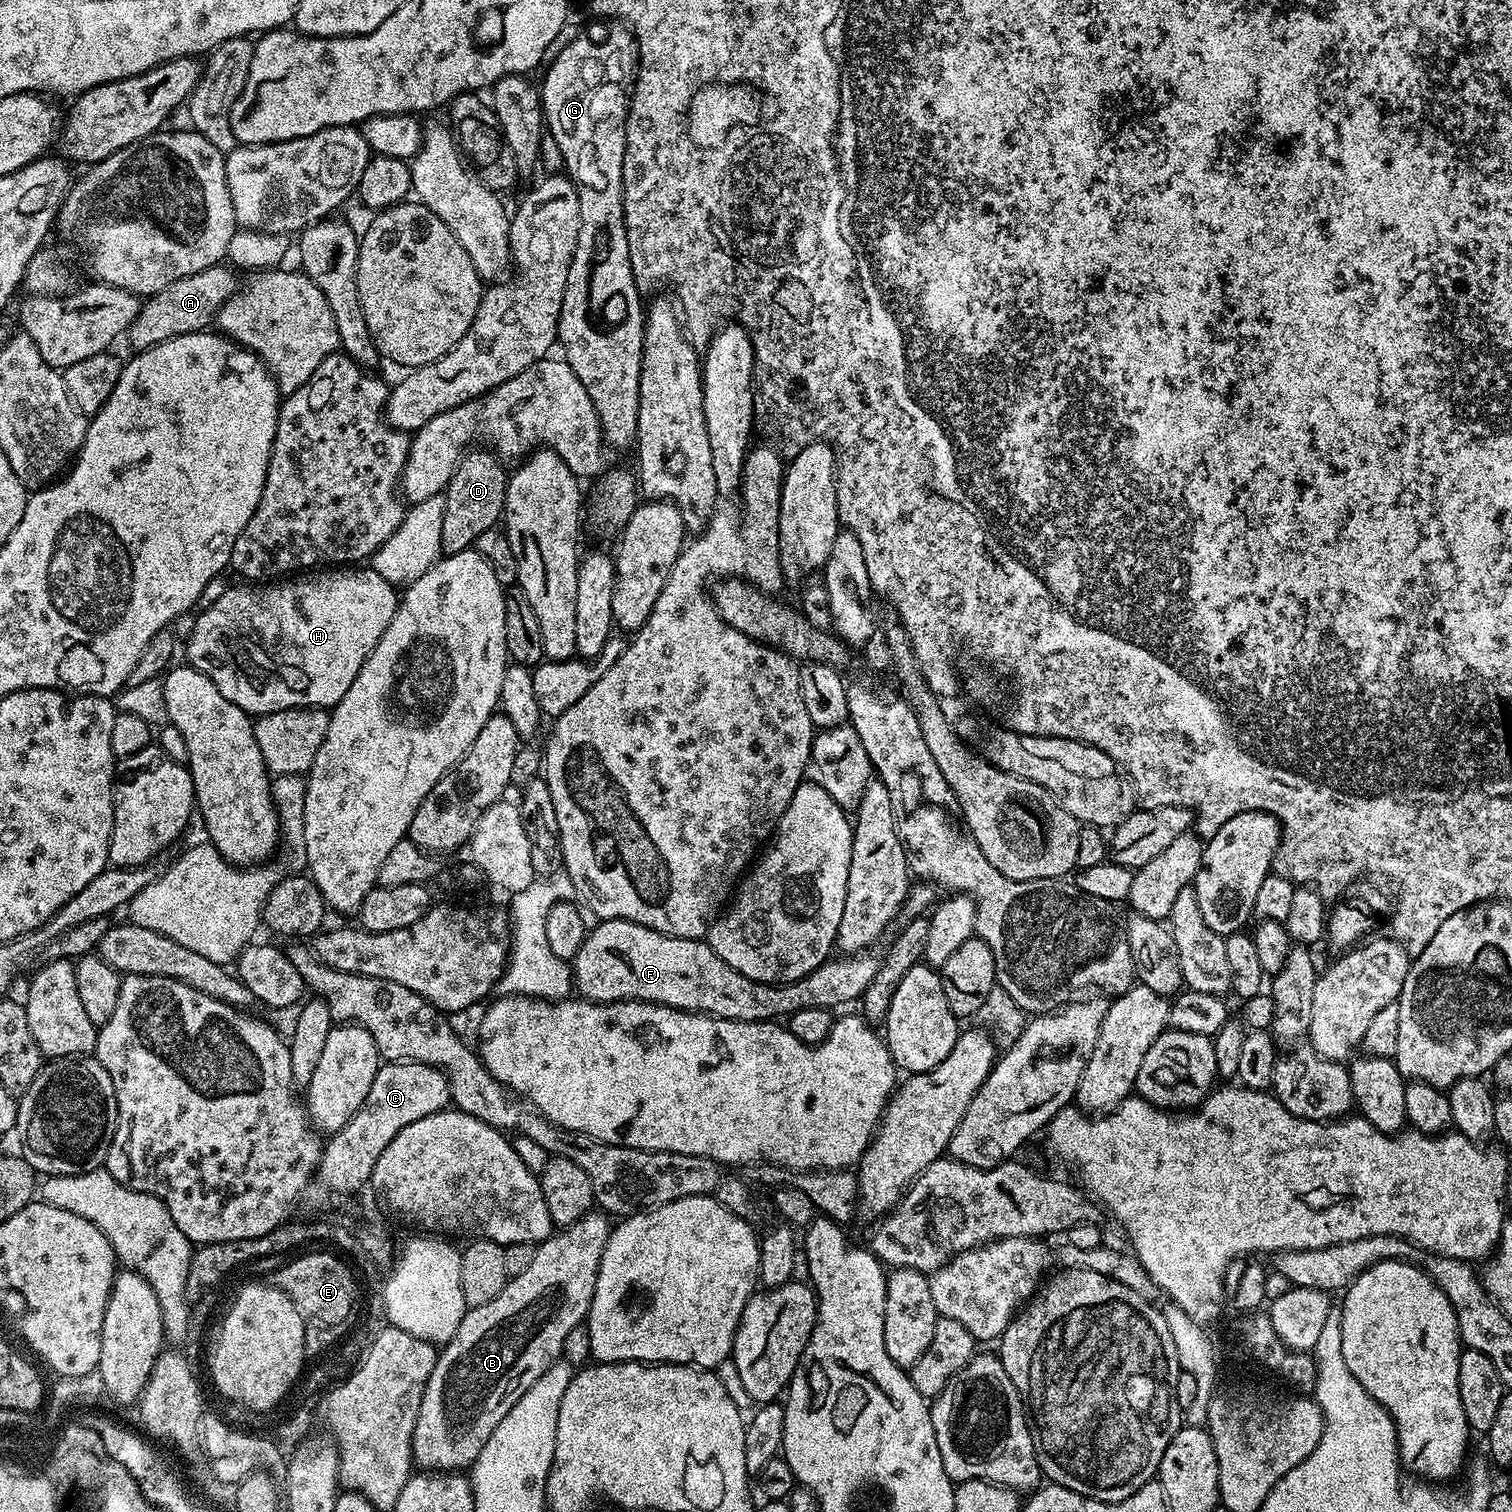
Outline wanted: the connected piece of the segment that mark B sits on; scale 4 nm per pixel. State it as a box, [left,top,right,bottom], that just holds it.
[412,1210,610,1474]

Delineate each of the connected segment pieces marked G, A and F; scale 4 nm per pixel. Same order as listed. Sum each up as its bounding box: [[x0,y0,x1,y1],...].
[[539,22,646,448],[126,266,238,350],[570,920,881,1022]]

